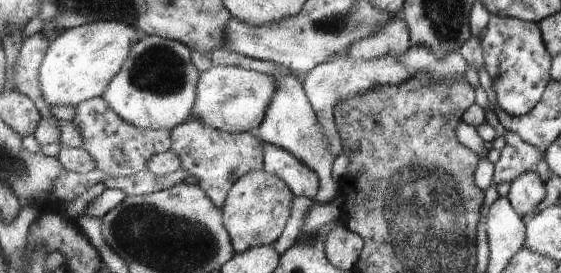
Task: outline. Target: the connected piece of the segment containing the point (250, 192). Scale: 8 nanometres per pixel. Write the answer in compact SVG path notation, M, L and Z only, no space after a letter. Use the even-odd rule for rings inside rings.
M265 169L251 171L239 179L231 188L223 208L224 223L230 232L235 254L277 242L291 217L293 199L295 195L287 183Z

